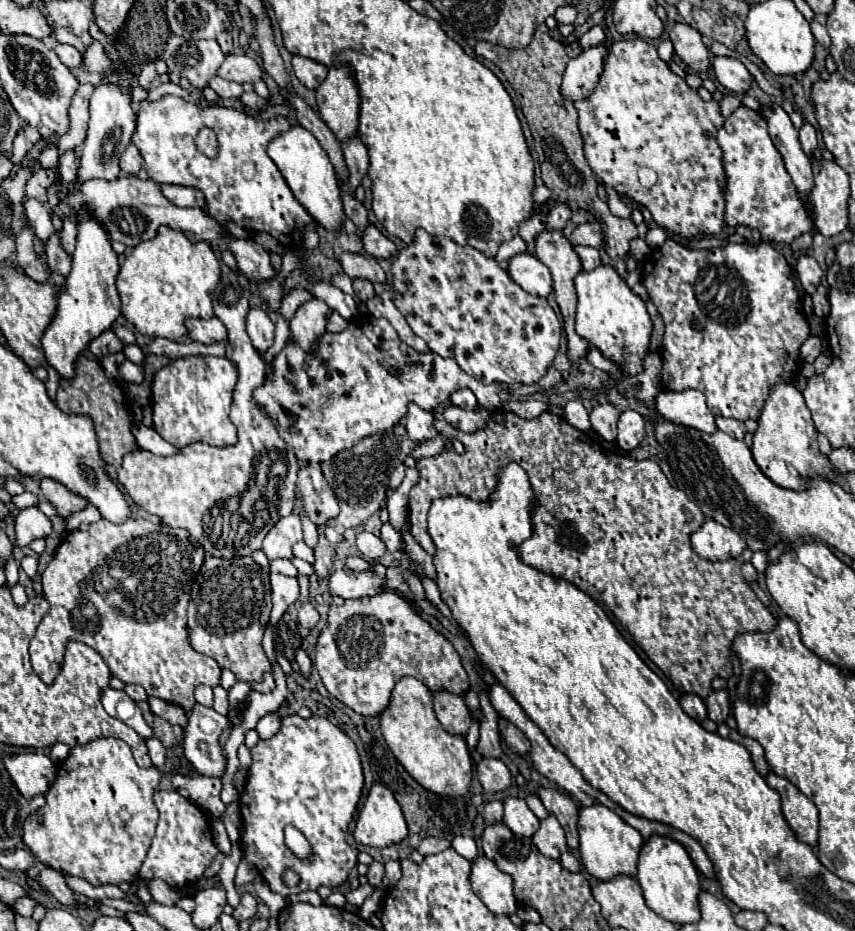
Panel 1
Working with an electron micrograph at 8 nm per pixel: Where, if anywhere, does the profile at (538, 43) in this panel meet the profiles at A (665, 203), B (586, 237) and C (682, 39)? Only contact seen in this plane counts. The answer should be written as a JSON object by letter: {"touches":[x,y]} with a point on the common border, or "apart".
{"A":{"touches":[583,144]},"B":{"touches":[603,232]},"C":"apart"}

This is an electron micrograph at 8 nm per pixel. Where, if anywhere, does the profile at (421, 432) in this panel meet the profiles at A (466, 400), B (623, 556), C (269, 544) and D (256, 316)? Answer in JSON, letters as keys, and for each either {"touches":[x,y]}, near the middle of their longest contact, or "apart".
{"A":"apart","B":{"touches":[434,425]},"C":"apart","D":"apart"}

